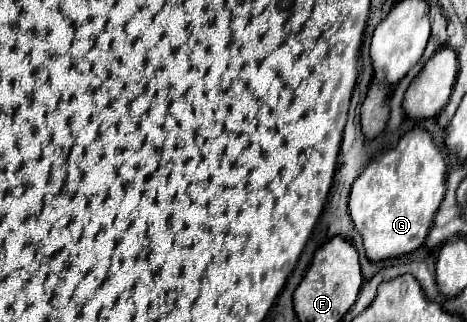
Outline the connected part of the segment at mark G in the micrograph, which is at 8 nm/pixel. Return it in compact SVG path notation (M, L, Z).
M417 127L405 133L395 149L387 149L381 157L371 161L363 169L363 173L357 177L349 197L349 213L355 223L355 229L359 231L363 239L369 261L383 261L383 259L407 255L423 245L431 229L433 217L445 195L445 177L447 177L445 157L447 157L447 151L435 147L431 135Z

